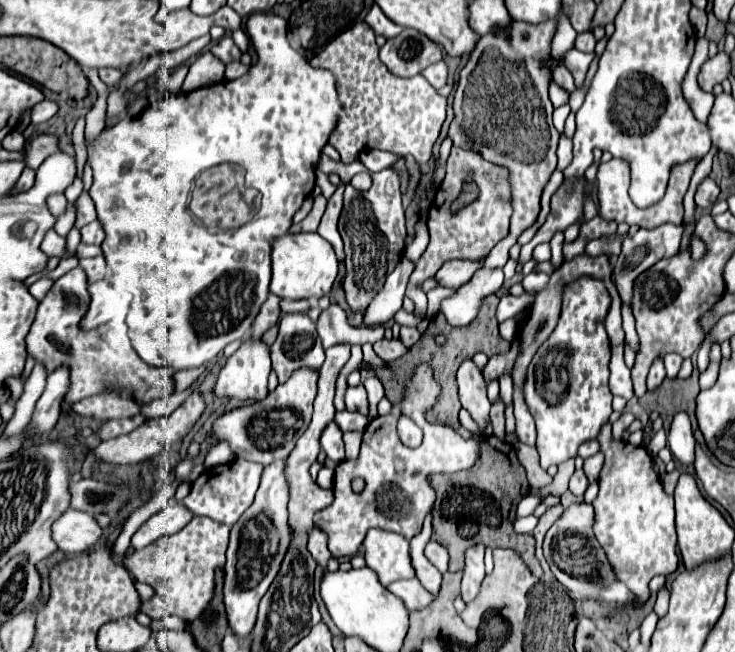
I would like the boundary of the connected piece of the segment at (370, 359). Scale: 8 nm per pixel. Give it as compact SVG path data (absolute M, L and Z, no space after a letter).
M362 345L362 351L364 351L364 363L368 363L368 365L372 365L372 367L386 367L386 361L382 361L382 359L374 353L372 345Z

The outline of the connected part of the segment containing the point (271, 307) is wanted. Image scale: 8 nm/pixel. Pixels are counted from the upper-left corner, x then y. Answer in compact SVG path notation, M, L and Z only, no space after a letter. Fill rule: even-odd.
M270 293L270 297L268 297L266 303L262 305L262 309L260 309L260 313L258 313L258 317L256 317L254 325L252 325L252 335L254 335L254 337L262 337L272 325L278 323L280 313L282 313L280 301L282 301L282 299L280 299L278 295L272 295L272 293Z

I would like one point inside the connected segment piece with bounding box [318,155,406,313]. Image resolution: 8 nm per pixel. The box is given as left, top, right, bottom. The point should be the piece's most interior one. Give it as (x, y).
(372, 226)

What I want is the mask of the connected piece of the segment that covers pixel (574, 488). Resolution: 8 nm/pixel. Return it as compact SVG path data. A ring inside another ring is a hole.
M578 469L574 475L572 475L572 481L570 481L570 491L576 495L576 497L582 497L588 489L588 477L582 469Z

